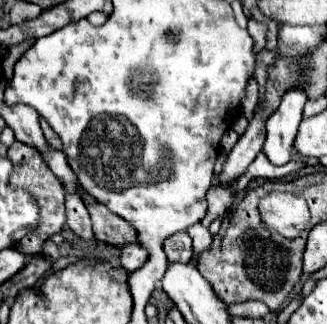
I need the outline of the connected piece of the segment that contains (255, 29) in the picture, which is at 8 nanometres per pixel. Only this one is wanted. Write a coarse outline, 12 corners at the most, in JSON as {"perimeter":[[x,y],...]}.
{"perimeter":[[248,21],[248,33],[254,39],[254,53],[264,49],[266,25]]}

